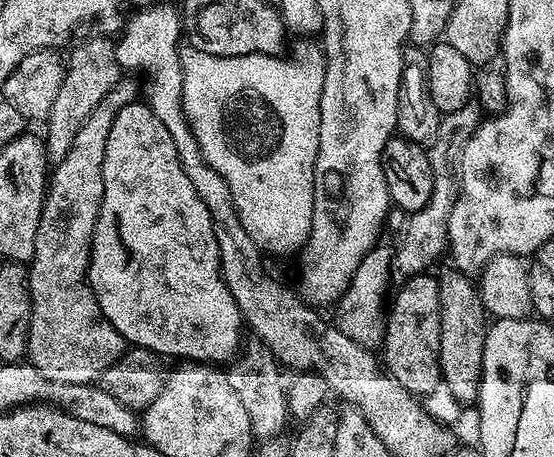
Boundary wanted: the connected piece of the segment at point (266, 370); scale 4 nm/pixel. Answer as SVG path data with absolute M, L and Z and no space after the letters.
M256 337L245 344L243 351L231 362L226 371L232 389L239 394L244 409L247 410L249 424L252 425L253 435L257 440L270 441L277 438L282 429L288 424L286 379L283 378L277 360L262 341Z

